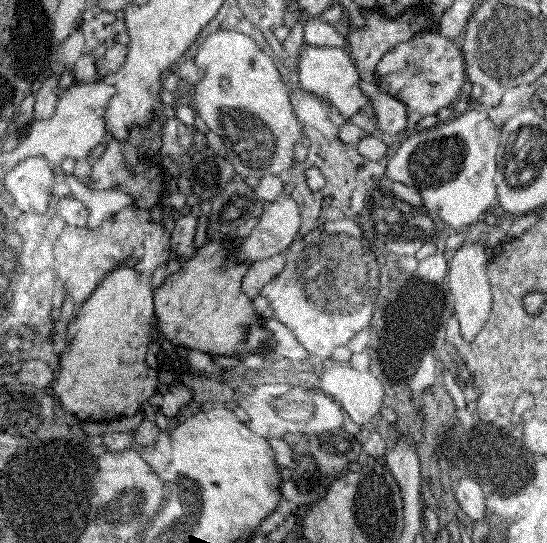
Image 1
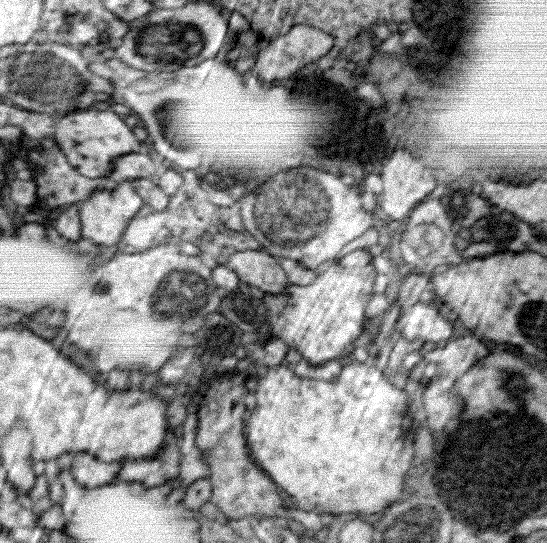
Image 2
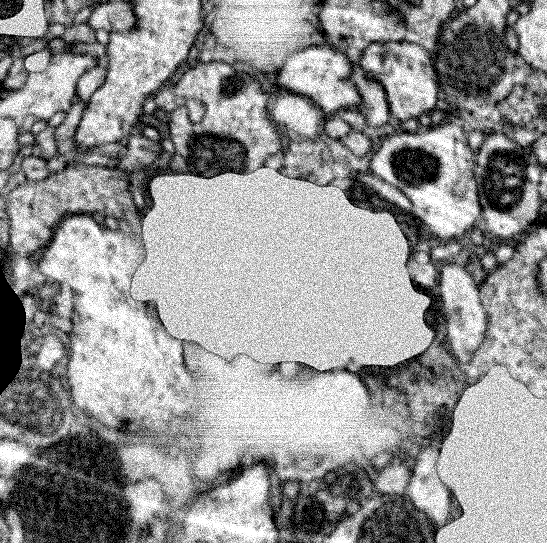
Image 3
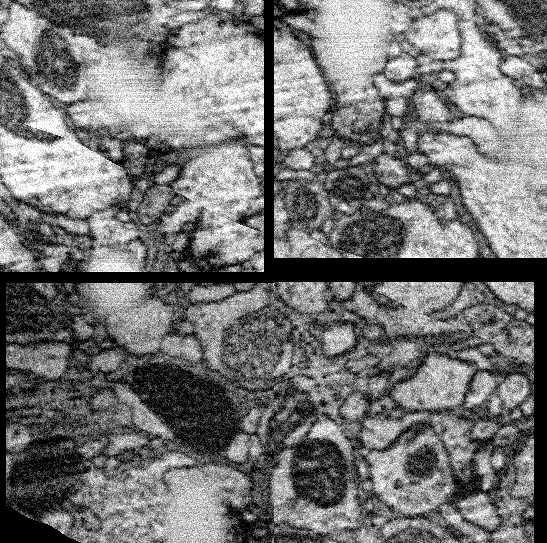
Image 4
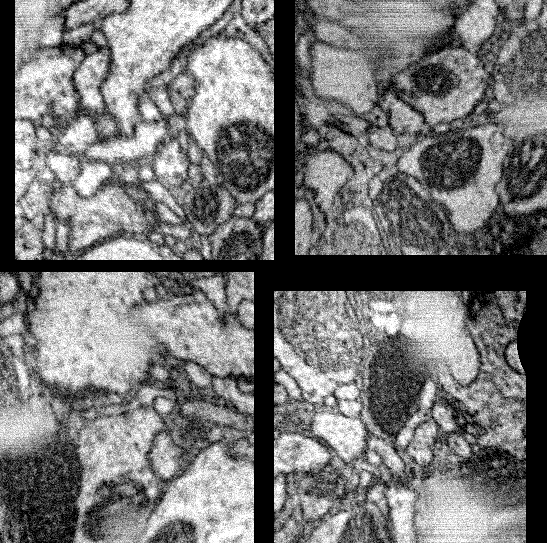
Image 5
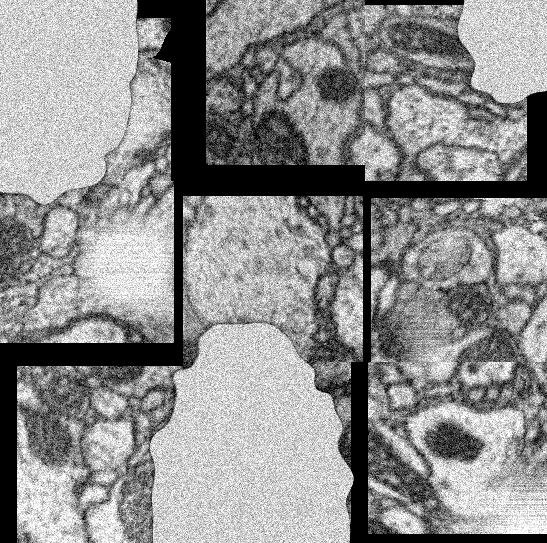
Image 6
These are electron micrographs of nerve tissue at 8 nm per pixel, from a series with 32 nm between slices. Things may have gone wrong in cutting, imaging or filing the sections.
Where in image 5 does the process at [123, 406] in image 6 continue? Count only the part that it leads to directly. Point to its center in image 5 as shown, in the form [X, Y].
[268, 208]

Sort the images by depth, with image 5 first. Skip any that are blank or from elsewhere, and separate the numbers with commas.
5, 4, 1, 2, 3, 6

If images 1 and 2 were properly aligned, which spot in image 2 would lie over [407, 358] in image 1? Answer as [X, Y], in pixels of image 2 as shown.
[360, 122]

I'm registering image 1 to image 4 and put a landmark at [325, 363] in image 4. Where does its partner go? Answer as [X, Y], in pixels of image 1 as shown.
[336, 185]

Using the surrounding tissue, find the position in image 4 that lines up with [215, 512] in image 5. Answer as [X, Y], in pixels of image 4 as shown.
[57, 162]

